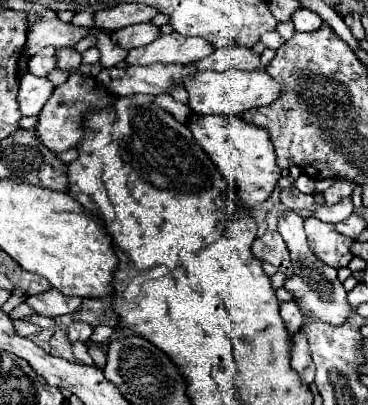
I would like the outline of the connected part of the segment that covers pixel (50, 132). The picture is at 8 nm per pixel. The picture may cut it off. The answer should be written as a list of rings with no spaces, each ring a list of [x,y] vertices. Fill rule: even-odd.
[[[56,47],[56,59],[58,59],[58,69],[70,71],[70,75],[68,75],[66,85],[56,87],[56,91],[52,93],[52,97],[48,99],[48,103],[40,111],[36,131],[40,135],[40,141],[50,151],[62,153],[62,151],[68,151],[68,149],[76,147],[80,143],[80,139],[84,139],[84,117],[88,115],[86,111],[106,109],[108,105],[112,105],[114,97],[108,91],[104,91],[104,87],[100,87],[100,83],[96,83],[94,77],[78,73],[82,57],[74,47]]]

